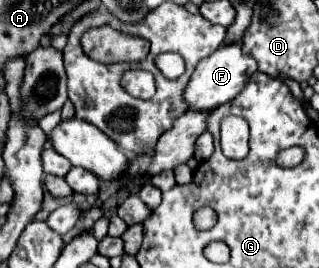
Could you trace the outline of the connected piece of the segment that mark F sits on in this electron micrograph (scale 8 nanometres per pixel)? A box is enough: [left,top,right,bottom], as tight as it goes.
[184,45,256,111]

